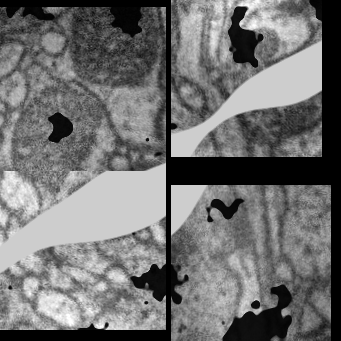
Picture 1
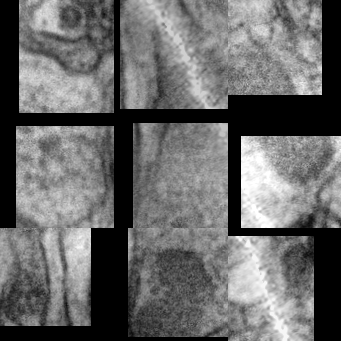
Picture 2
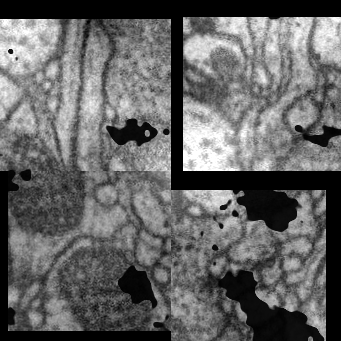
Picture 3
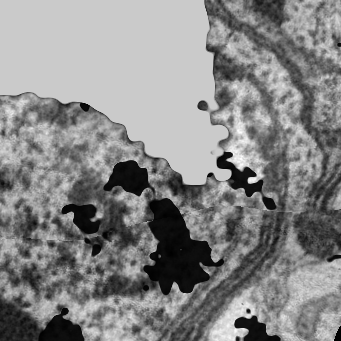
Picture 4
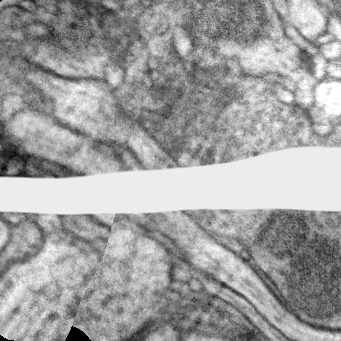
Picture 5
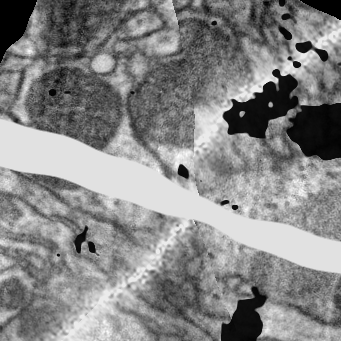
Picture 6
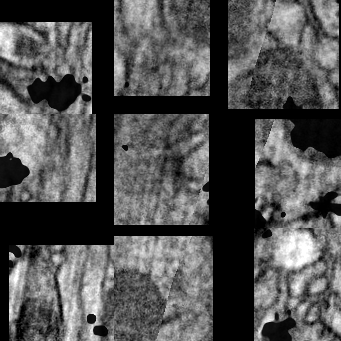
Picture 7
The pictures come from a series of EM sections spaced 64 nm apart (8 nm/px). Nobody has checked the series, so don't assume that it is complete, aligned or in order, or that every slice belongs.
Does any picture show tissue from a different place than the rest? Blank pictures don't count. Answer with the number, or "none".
4

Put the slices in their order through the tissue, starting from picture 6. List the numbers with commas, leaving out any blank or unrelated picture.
6, 1, 3, 7, 2, 5

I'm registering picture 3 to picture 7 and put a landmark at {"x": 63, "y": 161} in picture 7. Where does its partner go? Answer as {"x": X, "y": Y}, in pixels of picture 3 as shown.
{"x": 82, "y": 47}

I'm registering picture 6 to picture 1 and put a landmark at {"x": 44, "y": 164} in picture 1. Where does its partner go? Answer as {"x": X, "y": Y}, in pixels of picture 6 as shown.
{"x": 212, "y": 59}

